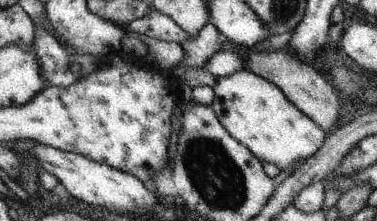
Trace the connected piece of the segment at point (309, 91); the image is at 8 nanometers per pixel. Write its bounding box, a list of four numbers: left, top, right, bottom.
[220,36,342,132]

